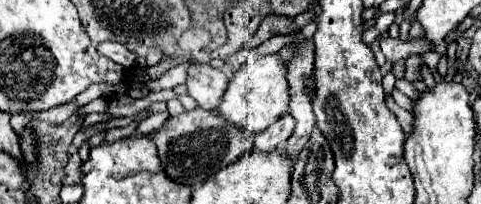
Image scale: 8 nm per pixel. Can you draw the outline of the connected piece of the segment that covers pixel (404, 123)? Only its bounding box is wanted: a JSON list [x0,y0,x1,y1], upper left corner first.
[385,95,413,134]

